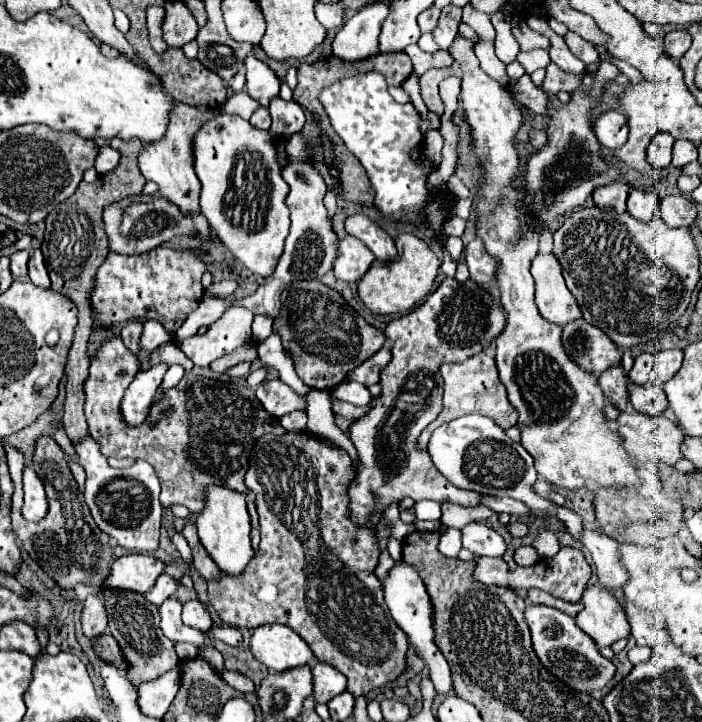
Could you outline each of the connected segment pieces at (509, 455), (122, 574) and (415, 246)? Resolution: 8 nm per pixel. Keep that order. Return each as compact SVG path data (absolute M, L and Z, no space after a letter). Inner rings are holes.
M468 414L460 416L448 424L442 424L440 428L434 430L428 452L432 456L432 462L436 468L458 488L472 490L478 494L490 494L490 496L508 496L514 500L524 502L532 510L550 510L556 514L560 522L566 524L570 530L570 536L580 542L582 538L582 520L566 508L552 506L546 498L538 496L534 492L534 482L538 478L538 472L534 468L532 456L520 446L508 440L504 430L496 426L490 418L480 416L480 414Z
M128 554L120 556L112 562L110 574L106 582L102 582L104 590L132 590L138 594L148 592L156 578L164 572L164 564L148 554Z
M402 232L396 236L396 248L398 258L394 262L384 264L376 260L364 274L364 278L360 278L358 282L358 294L362 302L376 314L400 314L414 308L430 294L434 278L438 276L440 258L430 250L430 246L422 238L412 232Z

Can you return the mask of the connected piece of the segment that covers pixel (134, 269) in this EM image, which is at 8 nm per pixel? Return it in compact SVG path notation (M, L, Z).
M158 246L146 254L122 256L110 252L96 274L96 288L92 290L92 306L96 326L116 326L128 320L158 320L174 334L190 312L194 312L204 296L202 276L206 264L190 250L172 250Z

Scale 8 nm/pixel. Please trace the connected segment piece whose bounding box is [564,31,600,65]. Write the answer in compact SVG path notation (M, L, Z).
M572 31L566 33L564 40L571 52L582 60L585 65L592 64L592 62L598 62L600 54L598 54L598 50L594 48L594 44L590 44L590 42L587 42Z

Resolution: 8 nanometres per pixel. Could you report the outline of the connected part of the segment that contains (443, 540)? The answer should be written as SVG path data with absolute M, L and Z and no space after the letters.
M446 528L446 530L442 532L442 536L440 536L438 550L440 550L444 556L448 556L448 558L458 556L458 552L460 552L460 548L462 548L460 536L462 536L460 530L456 530L456 528Z

